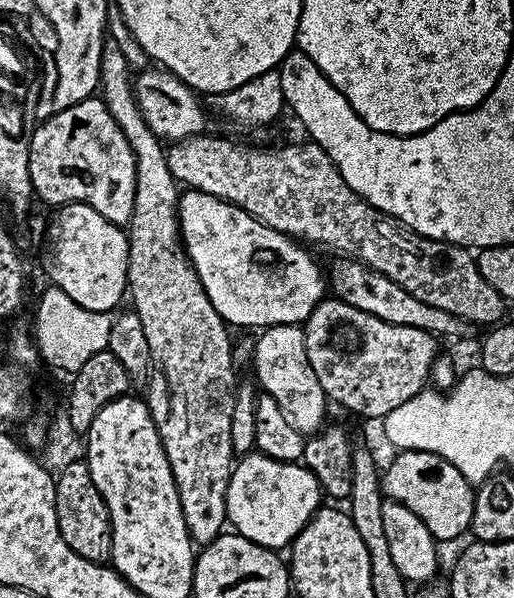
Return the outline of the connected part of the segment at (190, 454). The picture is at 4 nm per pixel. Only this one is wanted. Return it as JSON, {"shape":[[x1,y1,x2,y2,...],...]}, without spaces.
{"shape":[[104,42,99,69,98,94,109,109,113,121,125,133,135,154,135,196,133,213,127,240,127,285,133,310,141,317,145,337,149,341,151,374,146,384,145,402,157,425,165,457,169,457,169,469,175,478,181,501,181,513,195,545,206,545,224,534,227,523,227,483,233,470,233,452,229,437,229,421,233,417,233,405,237,390,233,354,232,332,228,324,213,309,213,301,205,293,199,272,195,270,184,244,181,242,181,220,177,204,181,194,174,177,167,168,167,153,158,135,153,134,135,101,133,68,125,53,116,43]]}

